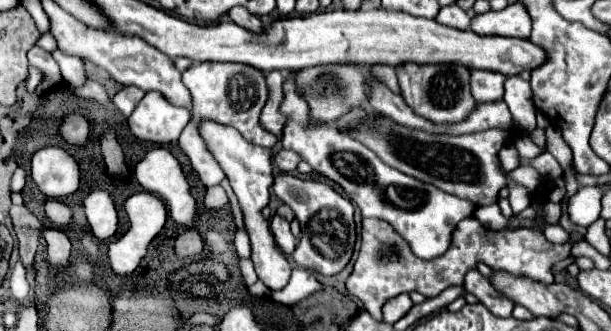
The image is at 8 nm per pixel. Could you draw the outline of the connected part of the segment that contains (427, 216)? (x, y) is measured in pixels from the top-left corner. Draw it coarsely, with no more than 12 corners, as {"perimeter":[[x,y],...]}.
{"perimeter":[[283,81],[283,149],[389,221],[421,259],[447,251],[469,199],[385,165],[317,121]]}

